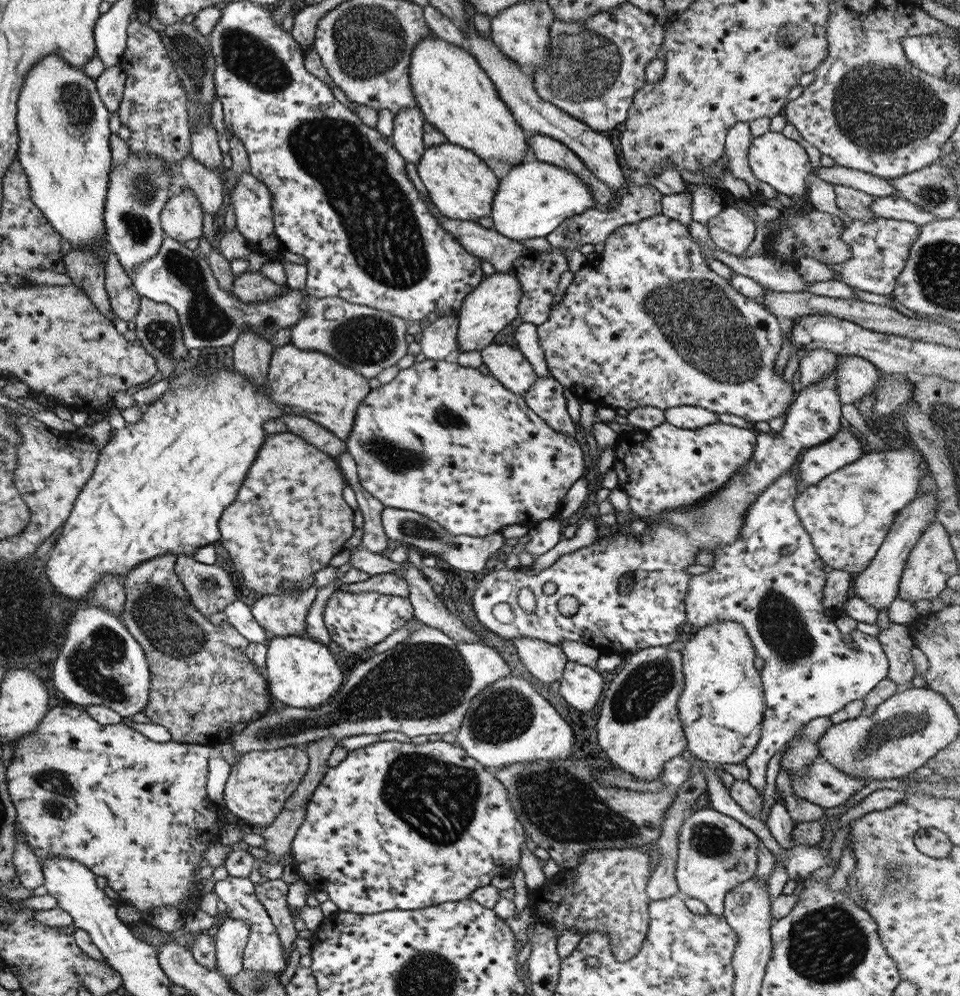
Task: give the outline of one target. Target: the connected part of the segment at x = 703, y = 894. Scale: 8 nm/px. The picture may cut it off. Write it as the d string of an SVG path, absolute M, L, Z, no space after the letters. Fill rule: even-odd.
M714 809L688 813L677 835L675 880L678 894L702 902L709 913L721 915L724 898L730 888L754 876L757 867L757 844L760 839L747 827Z

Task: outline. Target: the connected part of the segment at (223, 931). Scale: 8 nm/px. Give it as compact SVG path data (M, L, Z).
M228 916L218 926L214 936L216 970L230 978L242 969L242 952L249 934L248 922Z

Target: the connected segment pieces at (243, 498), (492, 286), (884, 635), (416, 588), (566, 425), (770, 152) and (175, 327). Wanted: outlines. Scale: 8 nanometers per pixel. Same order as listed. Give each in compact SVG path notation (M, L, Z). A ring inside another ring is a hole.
M285 431L274 435L267 435L261 443L261 446L257 449L252 463L249 465L240 487L237 489L237 494L234 496L233 502L229 504L227 508L223 509L221 516L218 520L218 531L220 537L218 538L223 548L229 554L231 562L233 563L234 570L237 570L242 576L243 585L245 588L255 592L257 595L274 595L274 596L291 596L291 594L299 594L303 590L307 590L310 586L313 586L315 581L311 574L321 570L328 566L328 562L338 552L343 550L343 544L347 538L353 534L353 510L343 501L341 497L341 490L345 485L342 472L338 468L335 458L330 457L328 454L321 452L318 448L315 448L312 444L305 442L302 438L299 438L292 432ZM283 580L288 582L299 582L299 586L294 591L286 593L281 590L281 583Z
M493 273L465 295L457 312L458 353L452 357L459 366L476 368L482 365L480 350L491 344L503 334L503 328L518 316L521 296L519 281L513 273Z
M888 621L887 629L882 630L876 636L885 658L888 662L887 678L890 678L897 686L897 691L901 692L903 688L907 688L906 684L911 682L915 675L913 660L910 654L911 648L914 647L910 639L908 626L891 623Z
M407 559L400 562L399 576L409 586L408 600L413 617L422 625L437 628L449 635L455 642L481 642L472 631L467 630L461 620L444 601L444 598L432 592L429 580Z
M547 373L547 377L535 378L535 383L528 388L523 398L527 408L544 420L549 428L574 437L579 430L567 415L563 390L564 387Z
M768 131L762 136L751 138L746 159L749 169L754 178L760 182L765 182L776 192L789 196L794 202L794 207L809 207L807 201L802 199L805 191L805 177L812 174L809 162L809 148L799 145L790 138L781 135L780 132Z
M140 297L138 309L132 321L135 324L136 343L140 344L144 351L153 358L158 370L158 378L169 376L182 359L187 360L188 348L183 344L181 327L174 308Z

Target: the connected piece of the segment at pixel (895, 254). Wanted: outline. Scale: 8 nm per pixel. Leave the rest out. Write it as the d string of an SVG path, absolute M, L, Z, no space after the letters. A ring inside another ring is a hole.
M871 218L869 221L853 219L844 226L841 241L849 245L851 258L847 262L828 264L832 272L836 272L838 280L850 288L863 292L887 295L896 285L897 276L909 258L909 248L917 238L919 226L901 220Z

